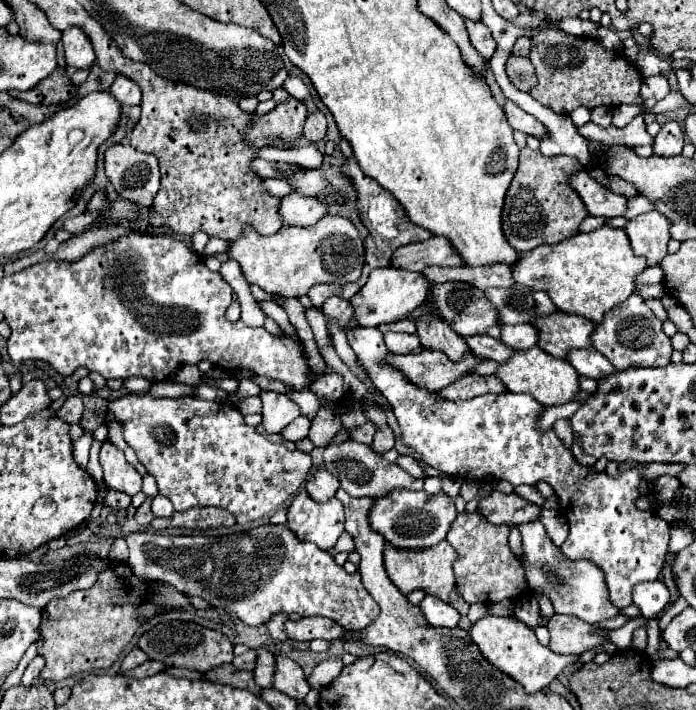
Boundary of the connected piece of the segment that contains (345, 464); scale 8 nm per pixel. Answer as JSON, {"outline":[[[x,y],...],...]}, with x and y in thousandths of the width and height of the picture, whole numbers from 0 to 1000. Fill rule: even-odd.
{"outline":[[[497,621],[491,627],[471,624],[471,630],[466,632],[466,655],[489,677],[491,689],[506,700],[546,703],[546,697],[560,697],[560,692],[569,689],[603,692],[609,680],[606,675],[595,675],[592,669],[586,669],[575,655],[555,649],[549,641],[540,641],[529,627],[511,621]]]}

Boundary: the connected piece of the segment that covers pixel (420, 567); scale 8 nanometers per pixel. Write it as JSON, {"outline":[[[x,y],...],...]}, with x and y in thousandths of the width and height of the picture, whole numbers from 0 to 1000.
{"outline":[[[644,762],[626,765],[626,770],[615,770],[615,776],[569,776],[569,770],[552,773],[552,796],[563,821],[586,838],[595,830],[606,830],[612,835],[629,838],[635,846],[644,846],[644,835],[652,827],[652,804],[649,793],[658,787],[655,773],[647,770]]]}

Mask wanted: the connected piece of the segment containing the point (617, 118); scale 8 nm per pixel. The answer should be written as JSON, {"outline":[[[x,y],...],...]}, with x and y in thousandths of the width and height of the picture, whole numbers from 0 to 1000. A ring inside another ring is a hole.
{"outline":[[[892,148],[881,154],[879,175],[888,180],[894,180],[918,161],[920,154],[915,148]]]}

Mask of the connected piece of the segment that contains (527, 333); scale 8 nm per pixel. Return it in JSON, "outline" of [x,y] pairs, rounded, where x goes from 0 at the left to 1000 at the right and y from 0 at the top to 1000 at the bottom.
{"outline":[[[721,458],[721,480],[730,489],[739,489],[741,494],[756,494],[767,486],[773,486],[773,466],[767,458]]]}

